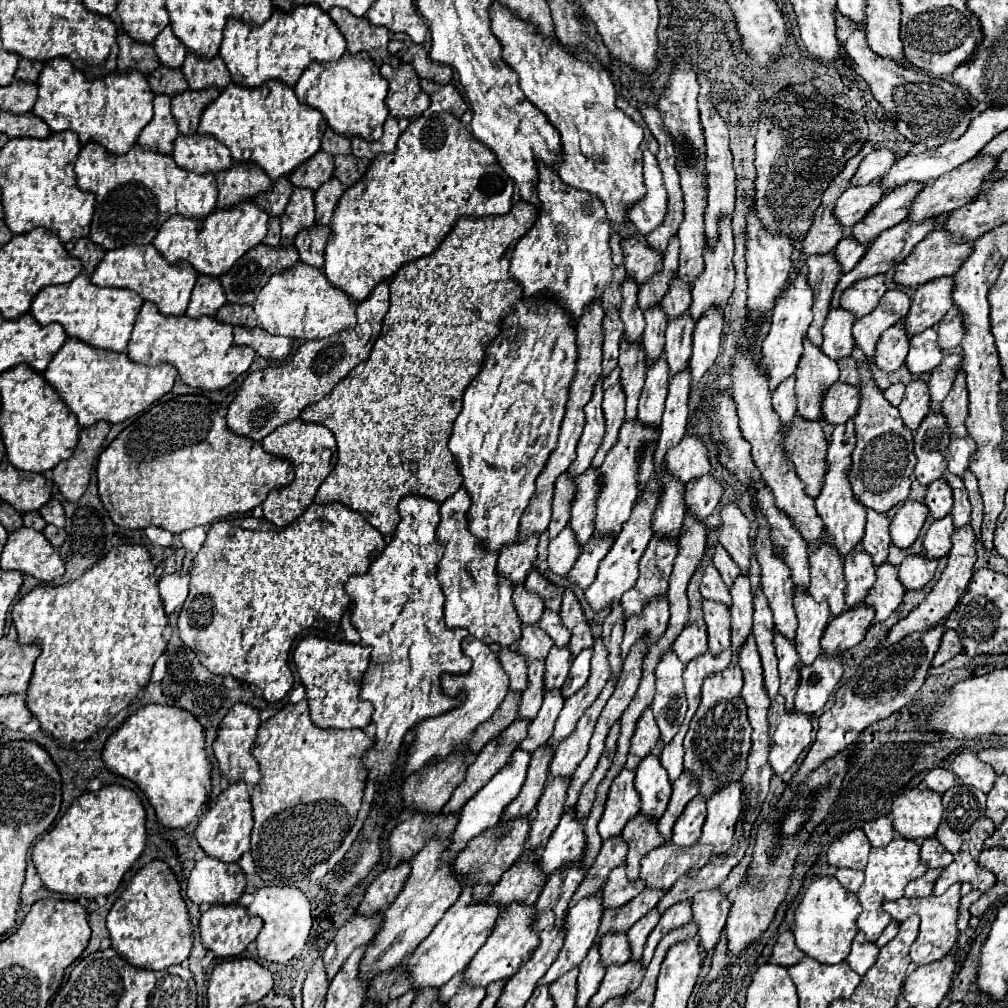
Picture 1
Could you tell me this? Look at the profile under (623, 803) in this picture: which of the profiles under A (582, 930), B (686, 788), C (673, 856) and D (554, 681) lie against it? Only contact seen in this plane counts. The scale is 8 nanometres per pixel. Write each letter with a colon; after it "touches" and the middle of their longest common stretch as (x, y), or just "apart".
A: apart
B: apart
C: apart
D: apart

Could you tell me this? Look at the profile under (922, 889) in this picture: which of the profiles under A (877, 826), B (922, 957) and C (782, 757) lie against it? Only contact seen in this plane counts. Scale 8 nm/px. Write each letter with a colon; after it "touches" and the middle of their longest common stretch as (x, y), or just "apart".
A: apart
B: touches (917, 897)
C: apart

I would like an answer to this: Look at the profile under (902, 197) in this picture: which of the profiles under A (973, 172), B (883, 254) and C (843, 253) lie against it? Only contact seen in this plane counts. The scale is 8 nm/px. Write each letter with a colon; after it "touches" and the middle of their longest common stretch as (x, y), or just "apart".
A: touches (911, 201)
B: touches (884, 230)
C: touches (856, 239)

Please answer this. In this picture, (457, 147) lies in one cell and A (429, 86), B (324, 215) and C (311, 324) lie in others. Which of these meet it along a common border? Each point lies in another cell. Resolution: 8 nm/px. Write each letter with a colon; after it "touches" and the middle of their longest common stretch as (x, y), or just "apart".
A: touches (450, 113)
B: touches (335, 206)
C: touches (337, 287)

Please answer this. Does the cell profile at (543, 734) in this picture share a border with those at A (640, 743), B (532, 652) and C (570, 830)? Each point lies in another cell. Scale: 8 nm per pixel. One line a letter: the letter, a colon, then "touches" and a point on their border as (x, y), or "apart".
A: apart
B: apart
C: apart

